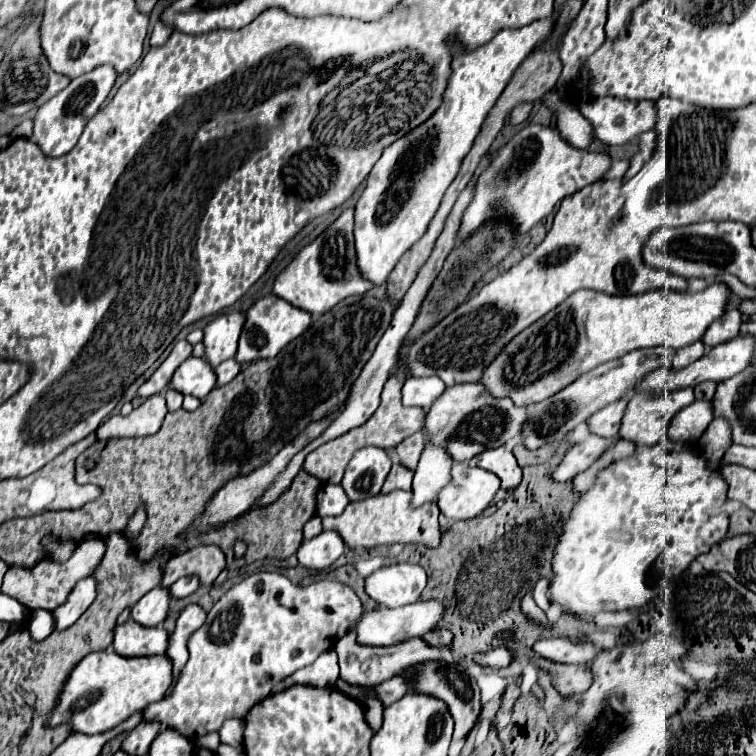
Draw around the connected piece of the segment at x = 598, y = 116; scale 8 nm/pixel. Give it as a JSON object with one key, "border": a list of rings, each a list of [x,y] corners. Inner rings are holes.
{"border":[[[601,97],[593,99],[579,107],[579,111],[591,121],[595,129],[595,137],[607,145],[623,145],[631,141],[633,137],[641,135],[643,131],[649,131],[657,123],[657,111],[653,101],[627,101],[627,99],[615,99],[615,97]]]}

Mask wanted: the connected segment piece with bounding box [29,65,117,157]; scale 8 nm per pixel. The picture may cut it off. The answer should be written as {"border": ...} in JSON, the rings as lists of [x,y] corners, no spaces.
{"border":[[[99,65],[93,71],[89,71],[81,77],[75,77],[69,83],[69,87],[65,87],[51,101],[47,101],[43,107],[39,107],[39,111],[35,115],[33,135],[29,139],[33,143],[37,143],[43,149],[43,153],[49,157],[59,157],[59,155],[69,153],[77,145],[89,119],[99,111],[101,103],[107,99],[115,79],[117,79],[117,71],[113,65]]]}

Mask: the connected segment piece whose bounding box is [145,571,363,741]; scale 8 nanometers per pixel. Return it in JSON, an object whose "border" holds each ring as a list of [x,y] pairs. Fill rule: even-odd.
{"border":[[[269,571],[253,573],[253,575],[249,575],[247,579],[243,579],[241,583],[233,585],[231,589],[227,589],[227,591],[223,593],[223,597],[221,597],[221,599],[211,607],[211,611],[207,613],[205,623],[203,623],[197,631],[193,631],[193,635],[189,637],[189,653],[191,653],[191,657],[189,657],[187,665],[183,667],[183,671],[179,673],[173,691],[171,691],[165,699],[161,699],[161,701],[149,705],[149,707],[145,709],[145,719],[147,719],[147,721],[159,721],[163,727],[173,727],[173,729],[177,729],[181,735],[185,735],[189,741],[195,741],[193,737],[199,739],[199,737],[203,737],[203,735],[207,735],[207,733],[211,733],[211,731],[219,731],[221,725],[223,725],[227,719],[243,719],[245,713],[247,713],[255,703],[259,703],[261,699],[265,699],[267,695],[271,695],[273,687],[275,687],[279,681],[287,679],[287,677],[293,675],[297,669],[301,669],[301,667],[305,667],[305,665],[311,665],[321,653],[329,651],[343,635],[347,635],[349,631],[355,629],[355,623],[361,619],[361,615],[363,615],[363,605],[361,605],[359,597],[355,595],[355,591],[353,591],[349,585],[343,585],[343,583],[339,583],[339,581],[321,579],[321,581],[315,581],[315,583],[311,583],[311,585],[293,585],[293,583],[291,583],[285,575],[281,575],[281,573],[269,573]]]}

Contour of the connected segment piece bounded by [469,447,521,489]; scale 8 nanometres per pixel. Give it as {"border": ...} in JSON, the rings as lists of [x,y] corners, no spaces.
{"border":[[[507,447],[487,449],[481,455],[473,457],[469,463],[499,475],[503,489],[513,489],[521,483],[521,467],[517,465],[517,459],[513,457],[513,453]]]}

